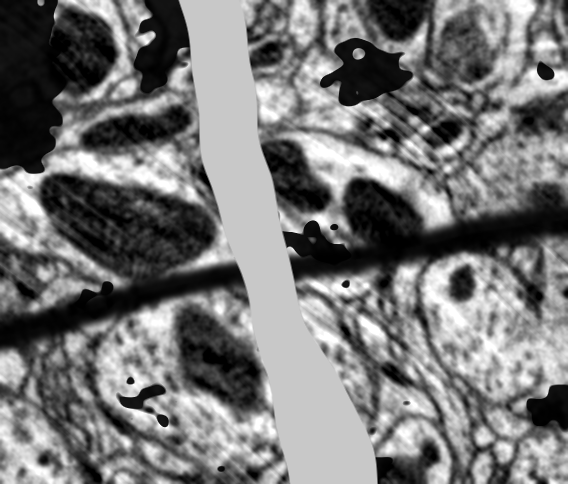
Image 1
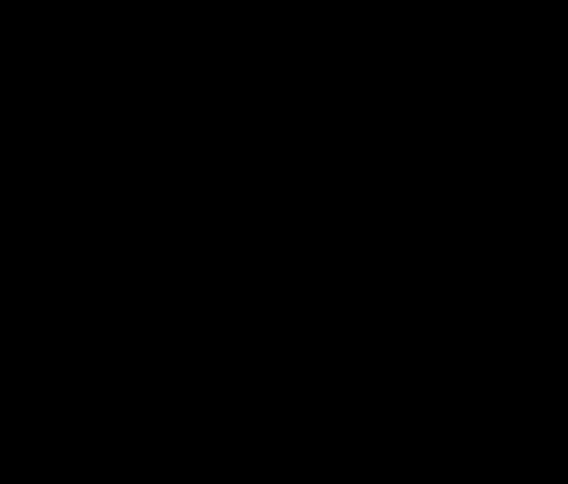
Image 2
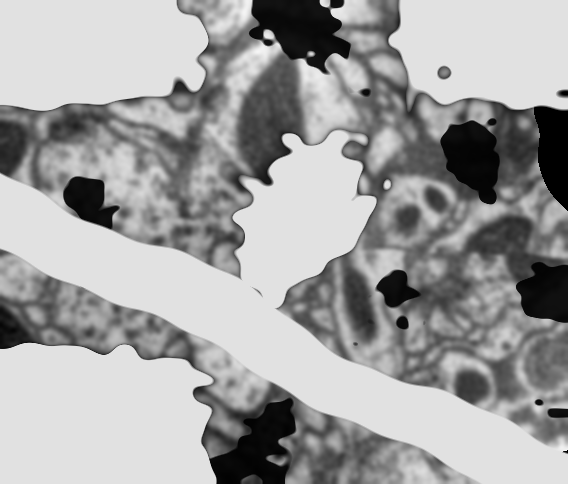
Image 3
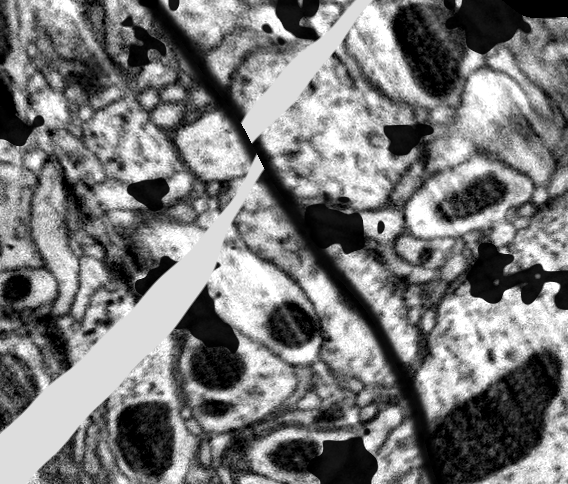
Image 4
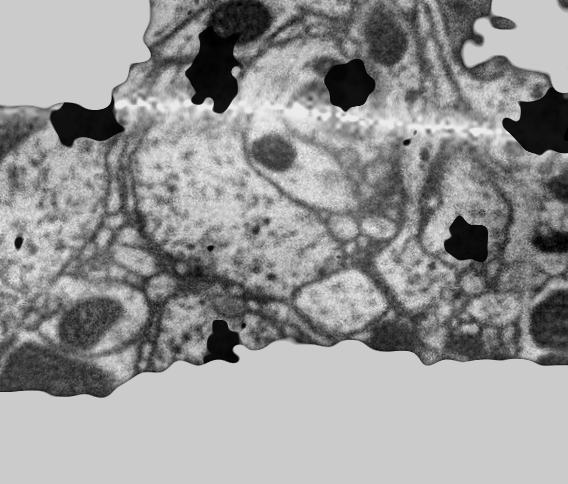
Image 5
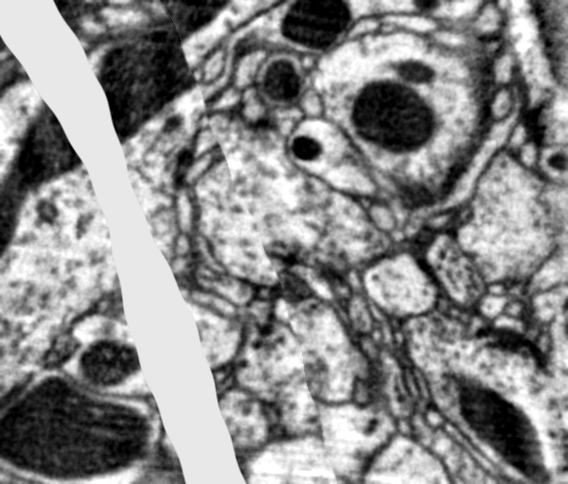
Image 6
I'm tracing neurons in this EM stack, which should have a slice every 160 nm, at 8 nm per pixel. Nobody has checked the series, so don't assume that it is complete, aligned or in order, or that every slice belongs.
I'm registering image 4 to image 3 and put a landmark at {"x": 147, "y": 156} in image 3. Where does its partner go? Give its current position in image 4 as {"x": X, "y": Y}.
{"x": 368, "y": 194}

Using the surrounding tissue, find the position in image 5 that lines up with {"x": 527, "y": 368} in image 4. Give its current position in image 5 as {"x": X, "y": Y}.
{"x": 2, "y": 139}

